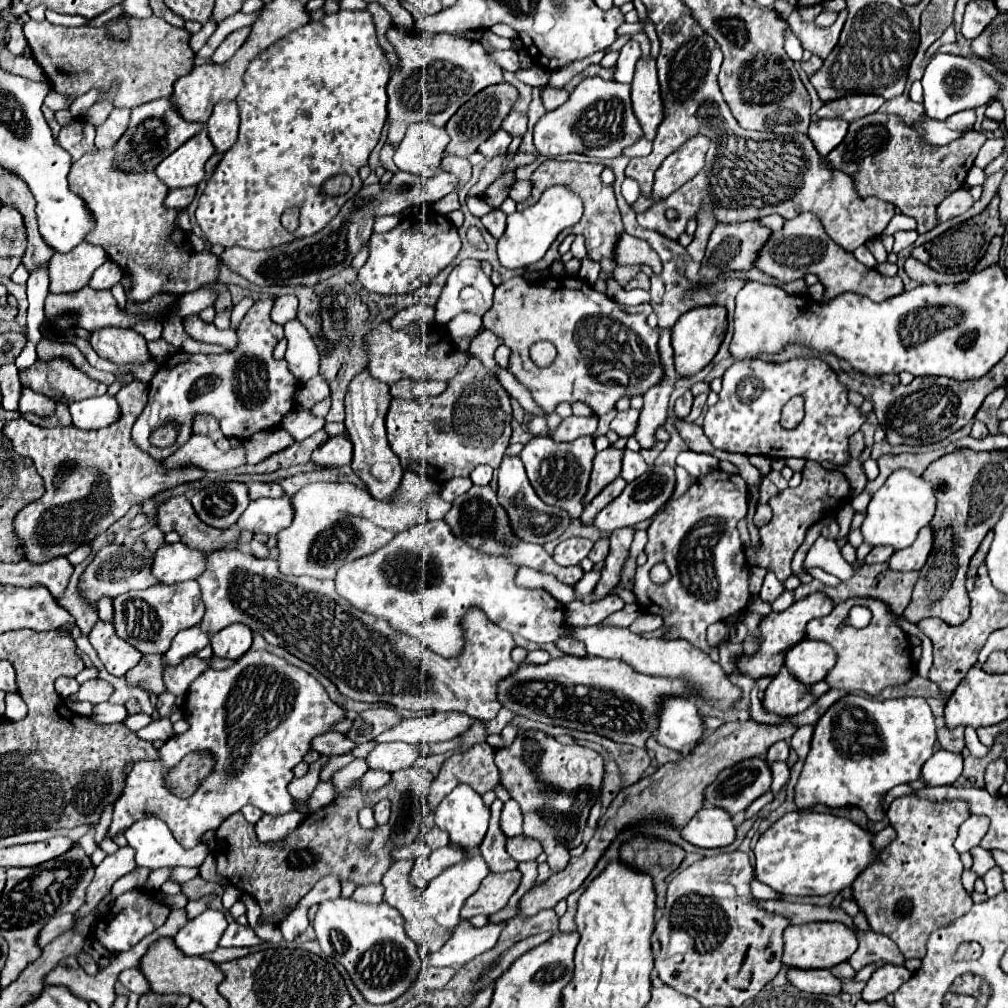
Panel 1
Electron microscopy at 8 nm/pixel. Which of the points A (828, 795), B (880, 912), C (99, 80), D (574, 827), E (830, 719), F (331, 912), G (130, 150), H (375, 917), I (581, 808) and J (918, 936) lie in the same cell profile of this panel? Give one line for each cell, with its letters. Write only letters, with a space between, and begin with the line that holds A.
A E
B J
C
D I
F H
G

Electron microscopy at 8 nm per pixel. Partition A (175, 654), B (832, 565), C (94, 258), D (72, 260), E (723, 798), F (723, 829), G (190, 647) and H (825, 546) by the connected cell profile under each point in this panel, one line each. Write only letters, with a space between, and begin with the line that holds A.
A G
B H
C D
E
F

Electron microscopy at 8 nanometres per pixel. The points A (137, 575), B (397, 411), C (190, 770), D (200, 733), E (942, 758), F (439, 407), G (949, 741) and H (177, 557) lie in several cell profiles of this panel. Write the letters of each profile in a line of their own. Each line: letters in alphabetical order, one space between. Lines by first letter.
A
B F
C
D
E
G
H

